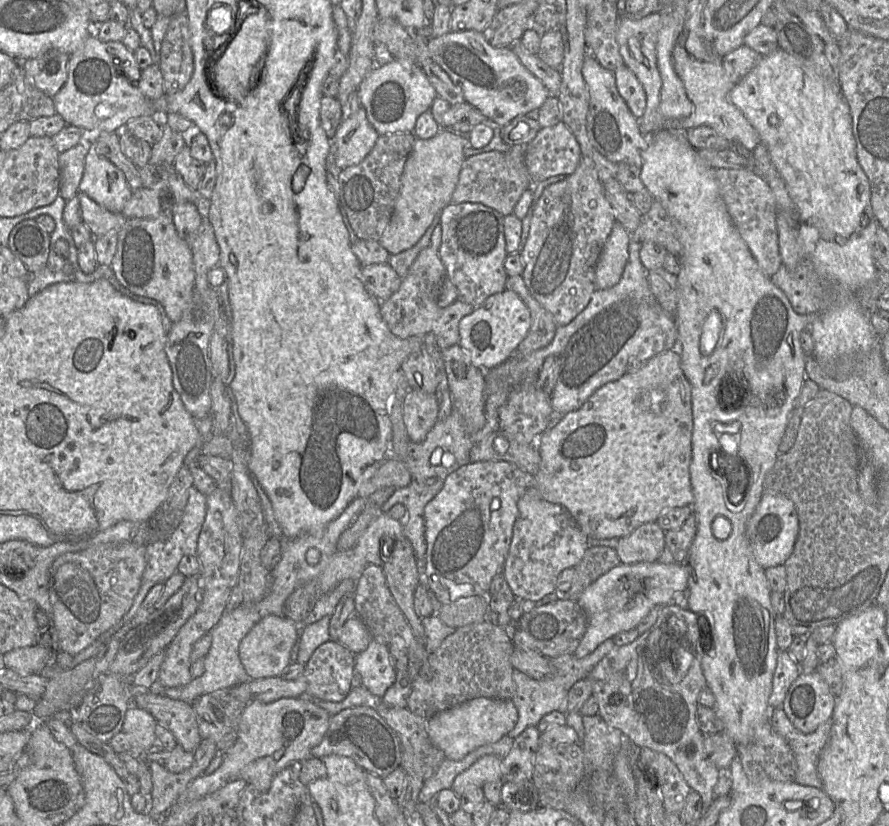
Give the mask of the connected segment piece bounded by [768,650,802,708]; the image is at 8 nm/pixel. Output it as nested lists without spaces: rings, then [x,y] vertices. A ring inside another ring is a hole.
[[[778,650],[772,692],[768,701],[771,708],[782,706],[789,687],[801,672],[800,664],[794,660],[788,650]]]

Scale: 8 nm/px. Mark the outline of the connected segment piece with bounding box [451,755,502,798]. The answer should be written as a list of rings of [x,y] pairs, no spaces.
[[[495,755],[481,757],[455,777],[451,789],[460,798],[467,788],[482,788],[487,782],[501,779],[501,763],[502,759]]]

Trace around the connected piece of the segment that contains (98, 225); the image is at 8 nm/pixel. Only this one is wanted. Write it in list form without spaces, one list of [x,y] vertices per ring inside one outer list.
[[[85,193],[77,194],[82,222],[89,228],[93,237],[116,233],[123,228],[127,218],[122,213],[114,213],[105,209]]]

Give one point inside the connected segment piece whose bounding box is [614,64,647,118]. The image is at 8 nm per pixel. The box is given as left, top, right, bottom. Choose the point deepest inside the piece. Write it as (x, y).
(630, 88)

